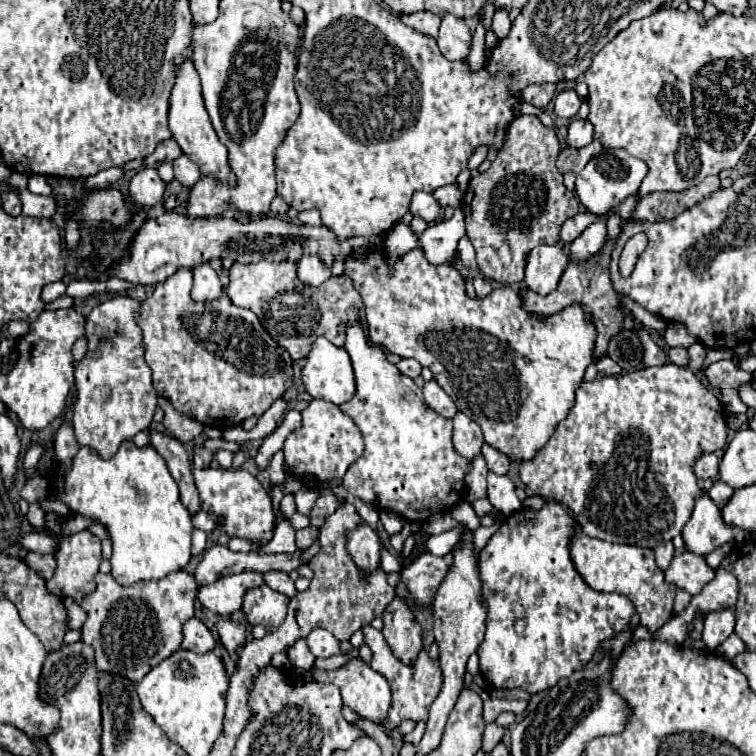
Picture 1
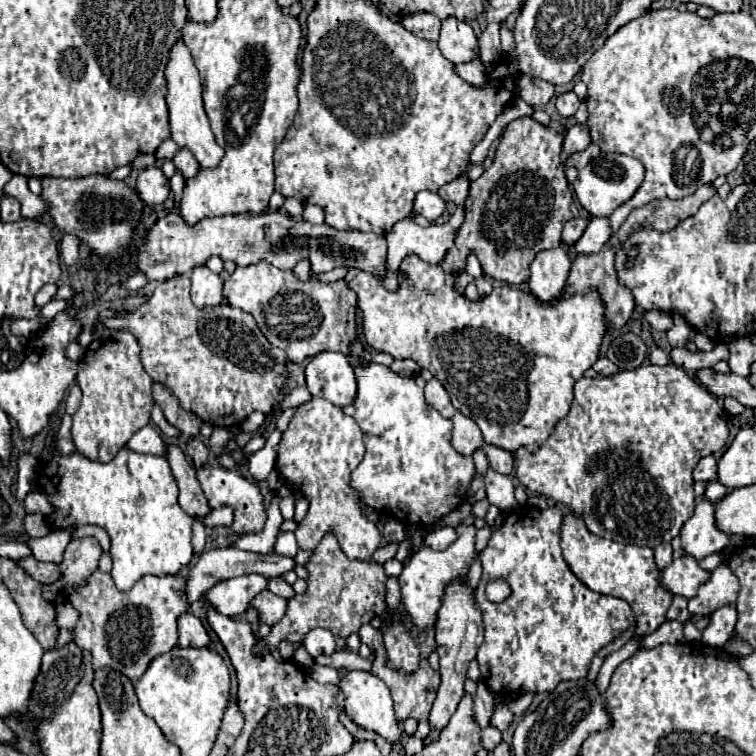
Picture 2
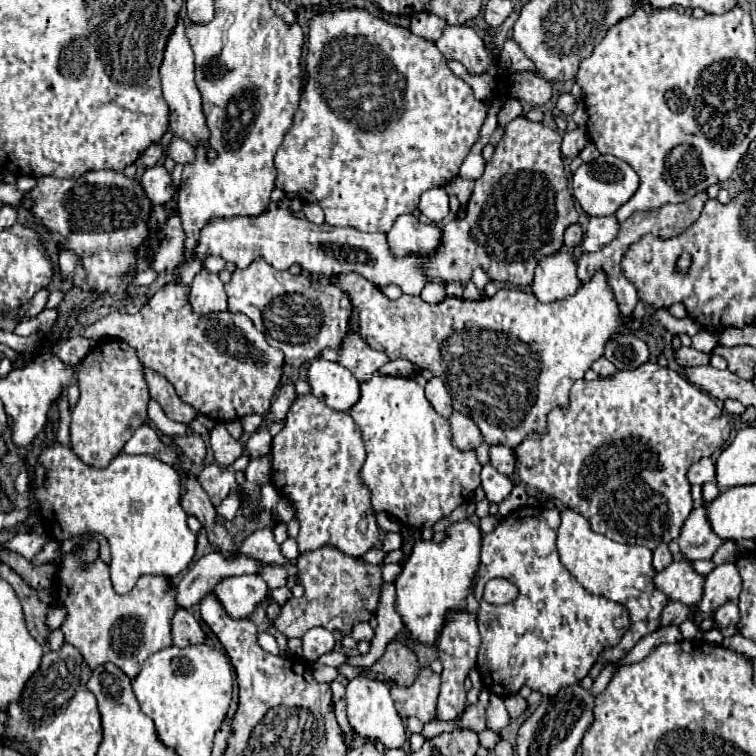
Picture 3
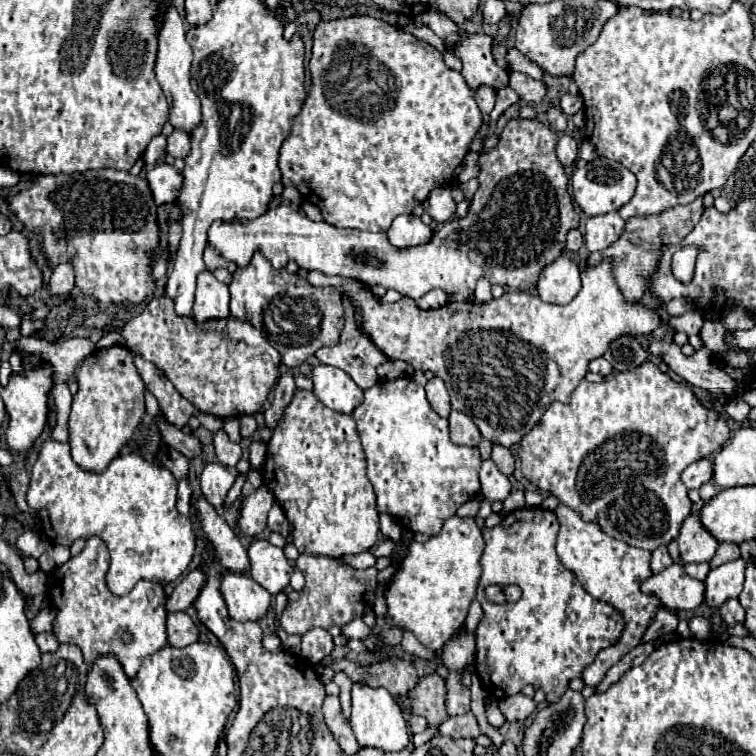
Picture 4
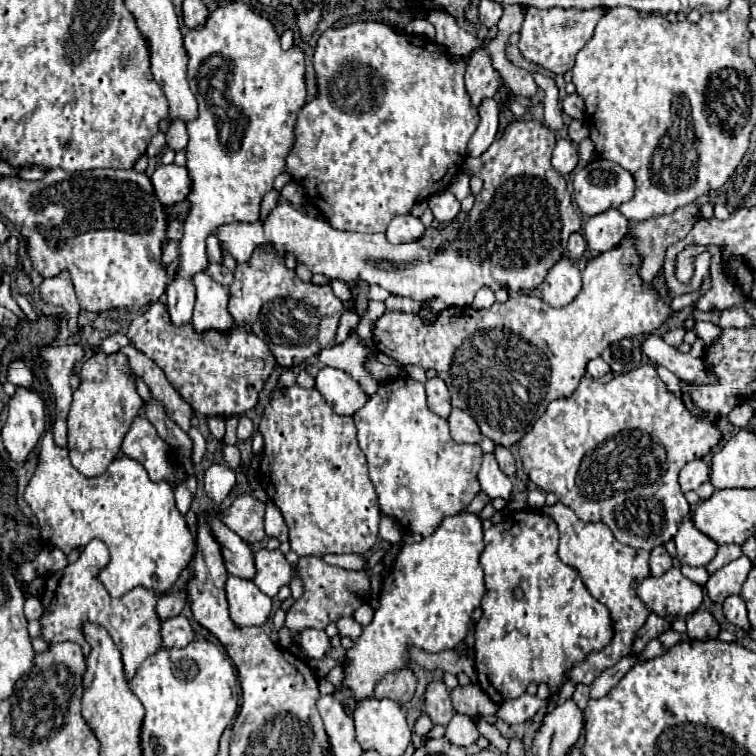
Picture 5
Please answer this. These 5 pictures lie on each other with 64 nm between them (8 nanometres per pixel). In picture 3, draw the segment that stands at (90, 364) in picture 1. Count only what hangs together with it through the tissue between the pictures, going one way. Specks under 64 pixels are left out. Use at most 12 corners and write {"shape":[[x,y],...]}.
{"shape":[[108,338],[76,366],[72,452],[106,468],[146,422],[142,364]]}

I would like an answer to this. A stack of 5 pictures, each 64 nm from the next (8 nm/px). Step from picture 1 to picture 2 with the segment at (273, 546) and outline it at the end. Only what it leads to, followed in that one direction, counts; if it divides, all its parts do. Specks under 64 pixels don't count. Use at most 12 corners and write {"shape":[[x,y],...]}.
{"shape":[[294,532],[278,534],[274,550],[294,558],[298,544]]}

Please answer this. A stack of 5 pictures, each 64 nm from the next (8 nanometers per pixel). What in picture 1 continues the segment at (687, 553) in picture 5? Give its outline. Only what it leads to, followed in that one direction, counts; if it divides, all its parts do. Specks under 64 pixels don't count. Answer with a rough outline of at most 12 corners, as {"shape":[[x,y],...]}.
{"shape":[[708,494],[682,530],[686,550],[706,556],[748,534],[728,528]]}

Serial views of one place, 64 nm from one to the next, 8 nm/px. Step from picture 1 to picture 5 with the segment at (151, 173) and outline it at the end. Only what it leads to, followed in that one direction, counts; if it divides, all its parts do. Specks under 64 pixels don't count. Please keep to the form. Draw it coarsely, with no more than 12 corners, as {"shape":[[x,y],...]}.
{"shape":[[158,166],[150,176],[164,206],[180,204],[192,192],[188,168]]}

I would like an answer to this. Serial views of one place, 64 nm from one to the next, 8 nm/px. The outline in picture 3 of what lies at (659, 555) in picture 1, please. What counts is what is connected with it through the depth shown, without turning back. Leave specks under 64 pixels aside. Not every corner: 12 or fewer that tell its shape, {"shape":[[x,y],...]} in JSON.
{"shape":[[666,544],[654,550],[654,570],[660,572],[672,564]]}

